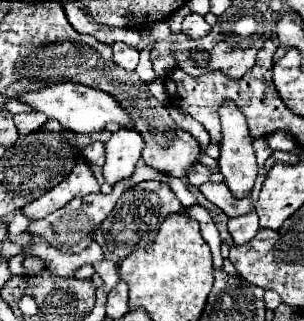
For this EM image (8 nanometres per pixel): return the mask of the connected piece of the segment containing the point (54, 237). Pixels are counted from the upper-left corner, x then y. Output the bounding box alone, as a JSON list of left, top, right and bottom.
[27,166,195,252]

